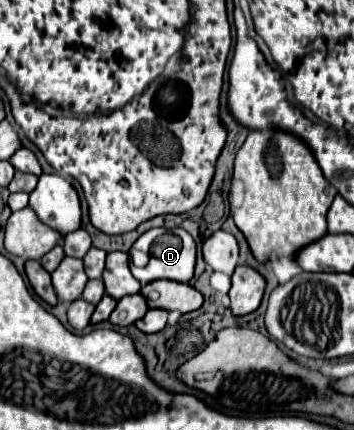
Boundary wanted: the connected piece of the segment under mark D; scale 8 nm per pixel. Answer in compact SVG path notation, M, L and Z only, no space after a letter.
M152 228L144 232L134 246L136 250L146 250L150 254L150 264L146 268L132 266L132 276L144 286L152 280L174 280L174 282L190 282L194 276L194 264L196 264L196 240L184 230L184 228Z

